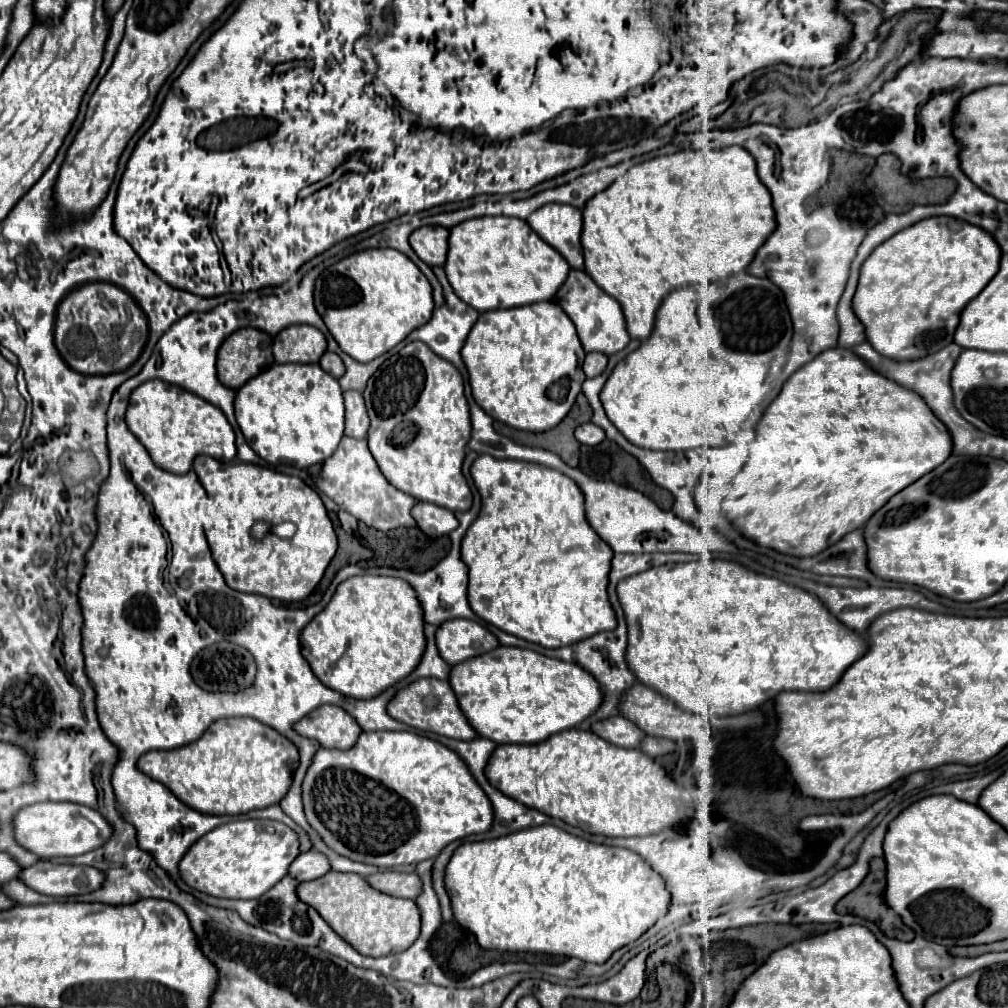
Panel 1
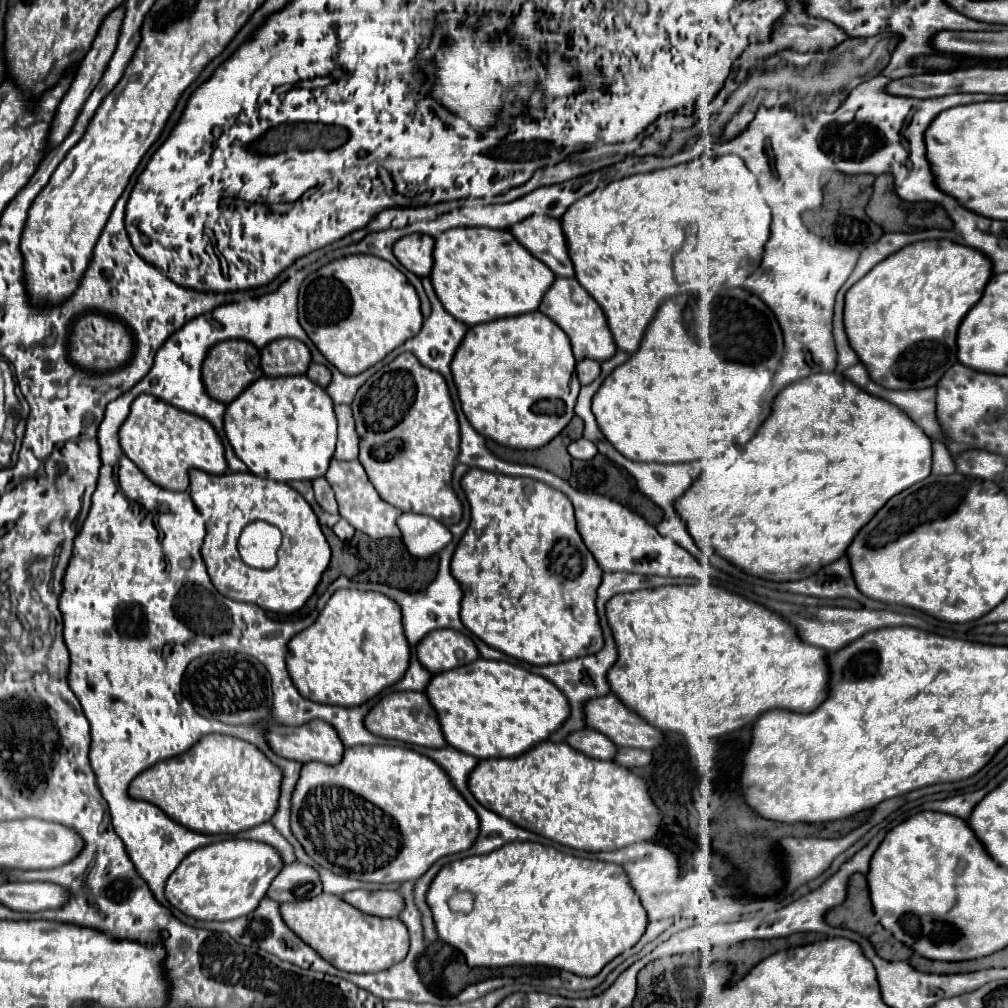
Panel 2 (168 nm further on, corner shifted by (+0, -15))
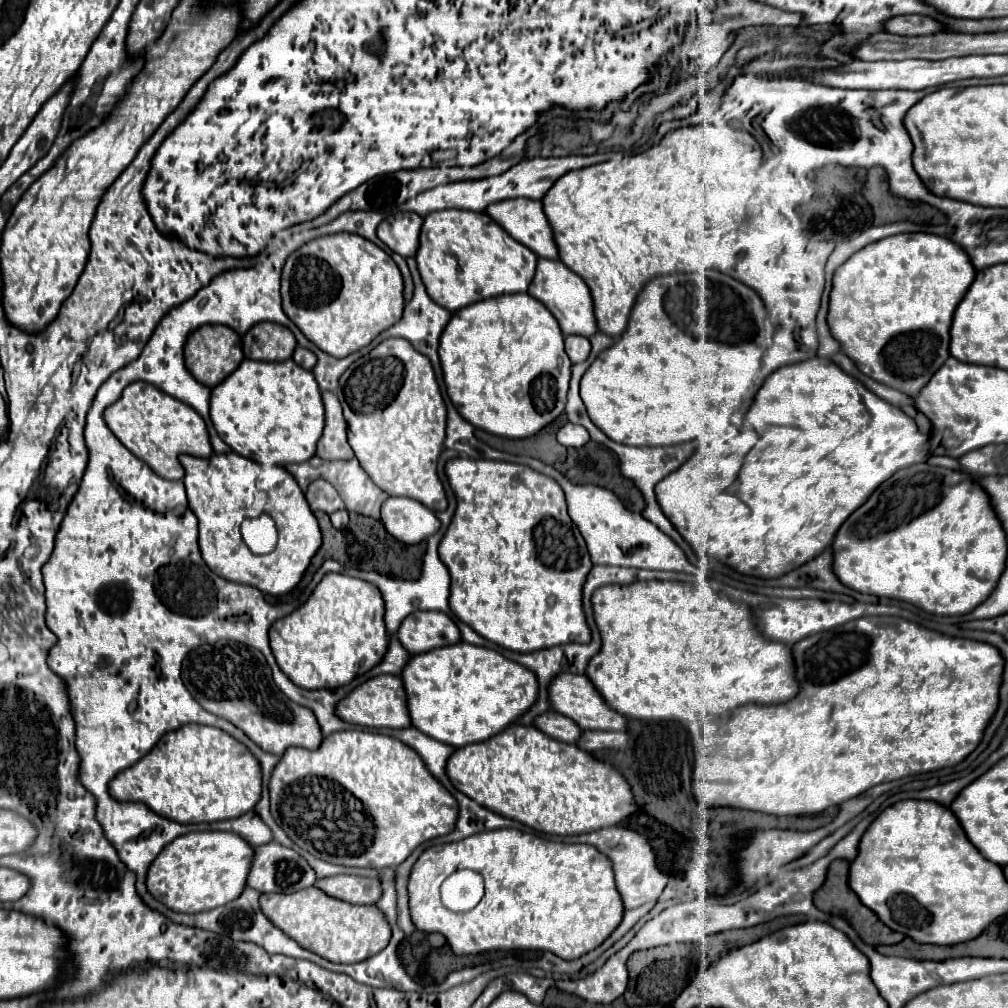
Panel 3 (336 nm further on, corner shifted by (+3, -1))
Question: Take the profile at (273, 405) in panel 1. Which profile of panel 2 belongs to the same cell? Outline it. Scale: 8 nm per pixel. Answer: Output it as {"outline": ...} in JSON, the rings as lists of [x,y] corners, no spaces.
{"outline":[[[261,376],[235,404],[227,404],[225,434],[251,474],[277,482],[315,480],[325,476],[335,454],[337,416],[325,388],[307,376]]]}

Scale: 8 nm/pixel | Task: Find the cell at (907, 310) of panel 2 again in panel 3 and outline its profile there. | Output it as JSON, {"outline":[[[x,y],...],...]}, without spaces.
{"outline":[[[922,232],[882,238],[858,250],[834,272],[826,318],[830,334],[862,374],[916,398],[918,390],[924,388],[932,374],[936,374],[936,370],[940,370],[950,358],[948,344],[952,314],[974,282],[974,276],[976,270],[968,262],[968,256],[964,256],[958,246],[952,246],[948,238]]]}

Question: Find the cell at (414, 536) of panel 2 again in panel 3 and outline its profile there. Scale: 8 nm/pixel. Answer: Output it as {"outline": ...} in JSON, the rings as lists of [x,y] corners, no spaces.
{"outline":[[[388,498],[380,518],[384,528],[404,544],[416,544],[440,528],[434,512],[412,498]]]}

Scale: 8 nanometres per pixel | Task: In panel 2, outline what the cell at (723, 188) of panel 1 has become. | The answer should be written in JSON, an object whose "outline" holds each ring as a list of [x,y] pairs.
{"outline":[[[703,154],[697,160],[691,160],[687,164],[679,164],[673,168],[663,168],[663,170],[655,170],[655,172],[647,172],[647,174],[633,174],[627,176],[623,180],[617,180],[613,184],[607,184],[603,188],[597,188],[595,192],[591,192],[591,196],[585,196],[583,200],[579,200],[579,204],[573,204],[565,216],[561,218],[563,224],[563,232],[567,236],[567,244],[569,244],[569,256],[575,264],[575,278],[577,282],[597,300],[597,304],[603,308],[613,340],[617,344],[619,350],[625,350],[629,354],[633,354],[641,340],[643,334],[649,326],[649,322],[655,318],[655,312],[659,310],[659,306],[671,298],[671,296],[679,296],[679,294],[691,294],[691,292],[705,292],[705,290],[721,290],[723,286],[735,286],[737,278],[745,278],[747,274],[751,274],[759,264],[761,264],[761,254],[763,248],[771,236],[771,214],[763,216],[761,210],[761,194],[759,194],[759,186],[755,180],[755,174],[747,168],[747,164],[743,162],[743,158],[739,158],[737,154],[725,154],[719,158],[709,158],[709,154]]]}

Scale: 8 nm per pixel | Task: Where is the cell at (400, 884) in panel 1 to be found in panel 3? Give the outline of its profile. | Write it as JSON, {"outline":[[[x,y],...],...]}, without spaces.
{"outline":[[[330,876],[314,882],[324,894],[350,902],[350,904],[376,904],[380,898],[378,878],[360,878],[360,876]]]}

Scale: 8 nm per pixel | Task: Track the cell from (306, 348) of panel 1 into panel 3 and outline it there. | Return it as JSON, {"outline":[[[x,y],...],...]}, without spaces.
{"outline":[[[260,322],[242,336],[242,350],[250,360],[288,360],[294,348],[294,334],[276,322]]]}

